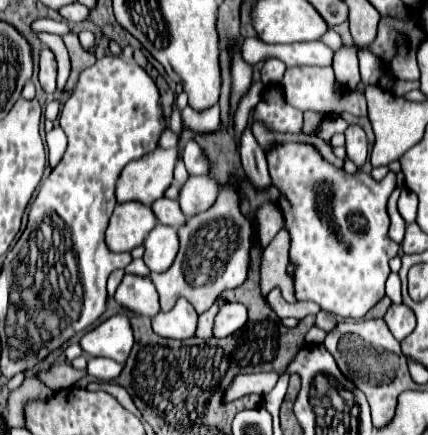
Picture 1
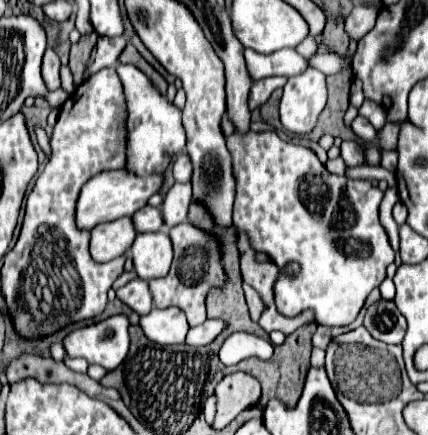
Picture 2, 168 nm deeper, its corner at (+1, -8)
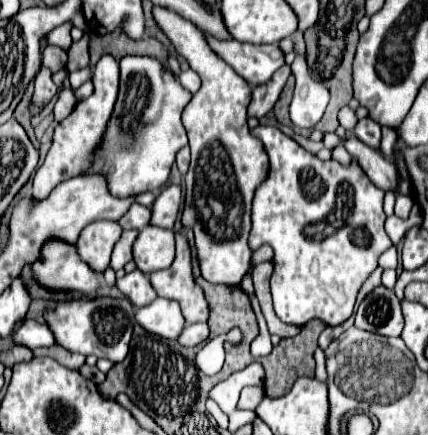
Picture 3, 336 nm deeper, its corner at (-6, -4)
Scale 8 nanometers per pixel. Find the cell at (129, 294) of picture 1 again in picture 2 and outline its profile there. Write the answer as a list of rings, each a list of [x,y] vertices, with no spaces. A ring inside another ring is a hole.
[[[136,278],[136,280],[128,282],[126,286],[118,288],[118,290],[116,290],[116,296],[118,296],[126,306],[130,306],[134,312],[138,312],[140,316],[148,314],[148,312],[154,308],[148,282],[142,280],[142,278]]]

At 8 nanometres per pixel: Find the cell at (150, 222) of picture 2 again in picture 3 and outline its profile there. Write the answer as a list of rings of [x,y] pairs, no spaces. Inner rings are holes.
[[[131,204],[131,208],[125,212],[125,216],[121,216],[119,224],[123,230],[141,230],[149,224],[149,218],[151,218],[151,210],[141,206],[141,204]]]

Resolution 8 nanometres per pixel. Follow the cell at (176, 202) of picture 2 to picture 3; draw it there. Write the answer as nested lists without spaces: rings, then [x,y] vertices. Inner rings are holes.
[[[179,186],[163,188],[151,206],[151,222],[149,224],[171,230],[177,220],[181,204],[183,204],[183,192]]]

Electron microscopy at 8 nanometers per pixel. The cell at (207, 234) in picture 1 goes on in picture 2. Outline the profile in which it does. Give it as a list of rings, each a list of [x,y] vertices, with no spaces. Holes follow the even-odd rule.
[[[182,222],[178,226],[170,228],[170,238],[174,244],[172,268],[170,268],[168,276],[150,280],[150,292],[152,292],[158,308],[178,306],[180,310],[186,312],[188,324],[198,326],[206,320],[206,308],[204,308],[206,294],[210,292],[210,288],[220,286],[220,284],[224,284],[224,280],[228,280],[228,276],[224,276],[224,268],[222,268],[222,242],[216,236],[208,234],[206,230],[202,230],[190,222]]]

